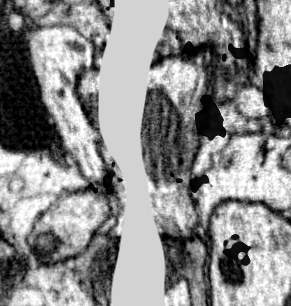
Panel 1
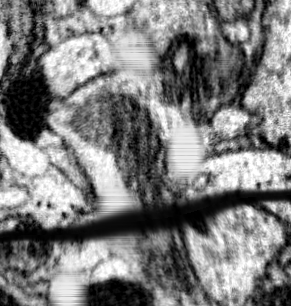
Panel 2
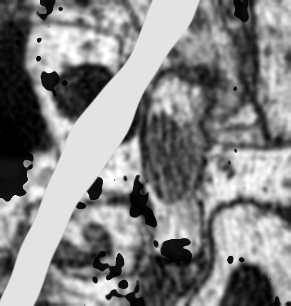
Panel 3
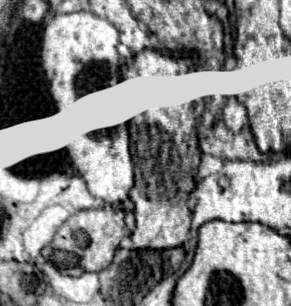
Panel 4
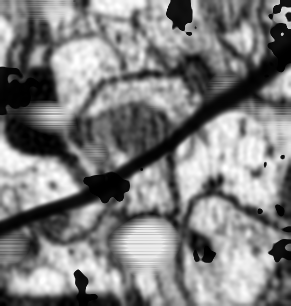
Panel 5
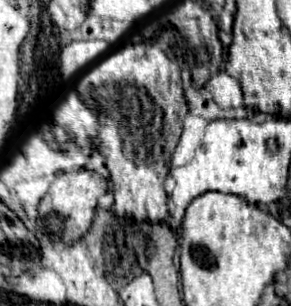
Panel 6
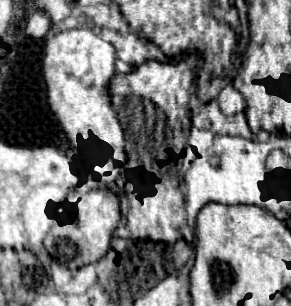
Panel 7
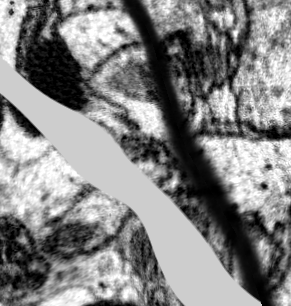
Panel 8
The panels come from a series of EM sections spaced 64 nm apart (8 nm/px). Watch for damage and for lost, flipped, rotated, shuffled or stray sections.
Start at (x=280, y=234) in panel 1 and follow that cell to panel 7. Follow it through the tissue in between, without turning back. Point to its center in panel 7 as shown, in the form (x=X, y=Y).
(x=245, y=259)

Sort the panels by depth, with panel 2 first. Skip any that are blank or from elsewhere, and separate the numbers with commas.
2, 8, 5, 6, 1, 7, 4, 3

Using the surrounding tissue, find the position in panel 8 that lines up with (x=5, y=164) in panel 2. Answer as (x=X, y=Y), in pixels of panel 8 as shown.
(x=3, y=148)

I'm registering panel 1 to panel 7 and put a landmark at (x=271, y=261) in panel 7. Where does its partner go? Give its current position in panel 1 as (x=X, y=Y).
(x=282, y=264)

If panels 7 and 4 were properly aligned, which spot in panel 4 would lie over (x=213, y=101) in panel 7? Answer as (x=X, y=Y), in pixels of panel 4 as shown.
(x=218, y=119)

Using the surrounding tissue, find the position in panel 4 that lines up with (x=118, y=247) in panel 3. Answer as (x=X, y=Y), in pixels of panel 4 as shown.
(x=100, y=248)

